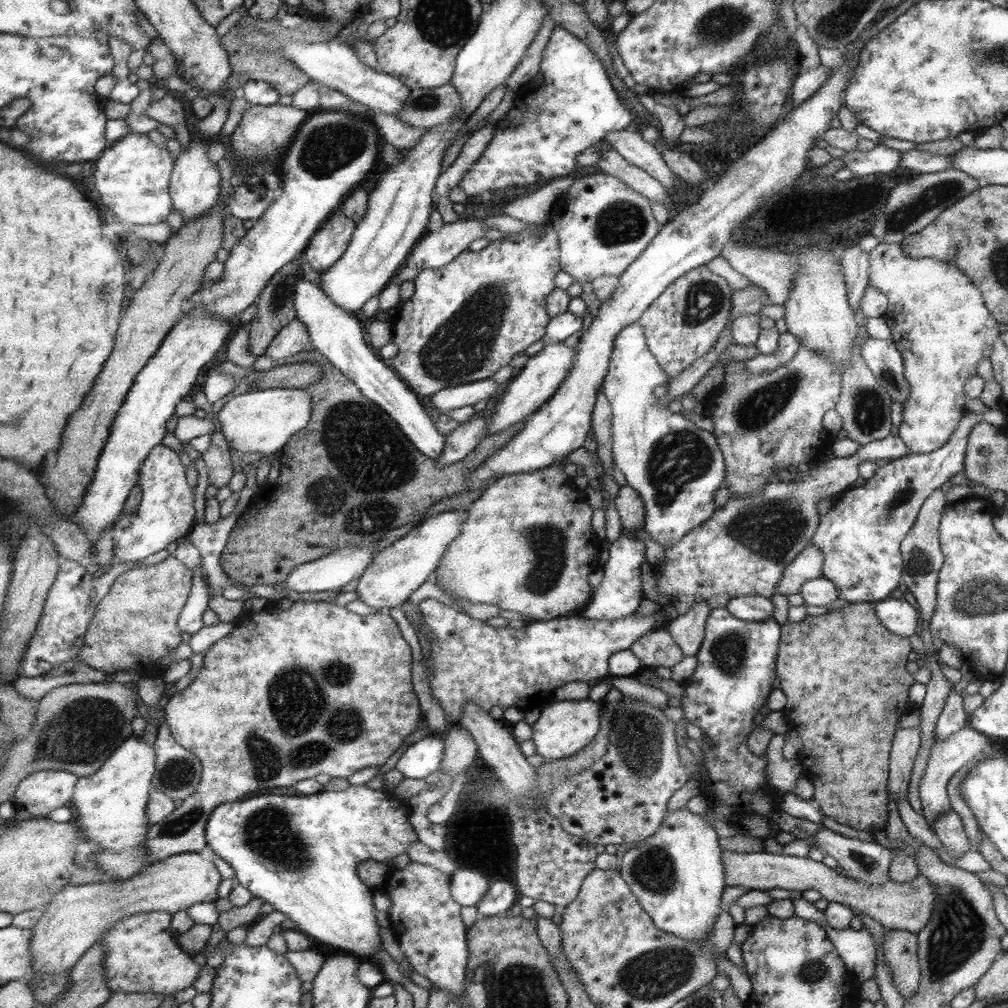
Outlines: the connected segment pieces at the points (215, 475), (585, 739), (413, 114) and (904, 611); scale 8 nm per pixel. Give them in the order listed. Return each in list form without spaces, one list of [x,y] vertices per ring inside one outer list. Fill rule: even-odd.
[[[216,431],[209,434],[211,444],[201,453],[200,458],[207,468],[207,476],[211,485],[217,489],[227,485],[231,478],[231,459],[229,457],[228,442]]]
[[[588,698],[579,700],[579,702],[551,700],[538,711],[537,720],[530,727],[532,730],[530,739],[535,746],[535,752],[542,759],[568,759],[586,747],[598,734],[599,706],[597,706],[597,702],[595,704],[589,702]]]
[[[450,83],[437,88],[410,91],[409,96],[395,116],[412,127],[431,129],[449,122],[458,113],[462,100]]]
[[[889,596],[874,603],[873,607],[878,620],[889,632],[908,637],[915,634],[915,609],[904,598],[895,599]]]

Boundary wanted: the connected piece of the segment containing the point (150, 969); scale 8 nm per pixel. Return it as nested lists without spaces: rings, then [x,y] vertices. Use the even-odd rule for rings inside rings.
[[[167,912],[139,913],[116,922],[102,936],[99,943],[106,948],[106,979],[113,993],[151,991],[160,995],[173,995],[191,986],[200,967],[193,963],[191,955],[179,947],[177,937],[169,931],[170,920],[171,914]]]

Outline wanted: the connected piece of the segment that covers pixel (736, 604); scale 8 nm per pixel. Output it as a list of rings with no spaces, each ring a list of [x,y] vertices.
[[[756,594],[730,598],[724,607],[731,616],[738,617],[739,620],[765,621],[773,616],[770,599]]]

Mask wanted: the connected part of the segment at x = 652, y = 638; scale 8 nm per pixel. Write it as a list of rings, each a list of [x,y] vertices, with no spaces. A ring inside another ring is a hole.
[[[665,628],[643,635],[629,650],[639,659],[643,668],[654,666],[670,669],[684,657]]]

